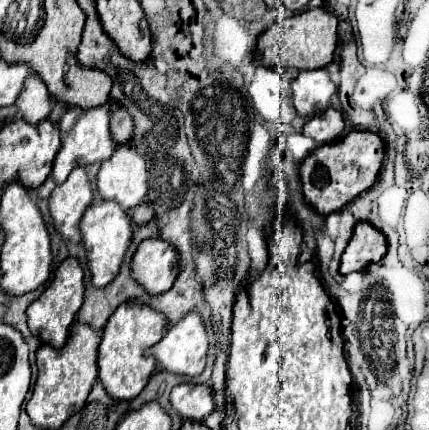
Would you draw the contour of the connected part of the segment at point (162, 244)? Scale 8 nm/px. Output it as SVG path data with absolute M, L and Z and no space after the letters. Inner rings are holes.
M144 239L130 263L132 279L146 289L146 293L160 295L168 291L178 275L178 253L162 239Z

